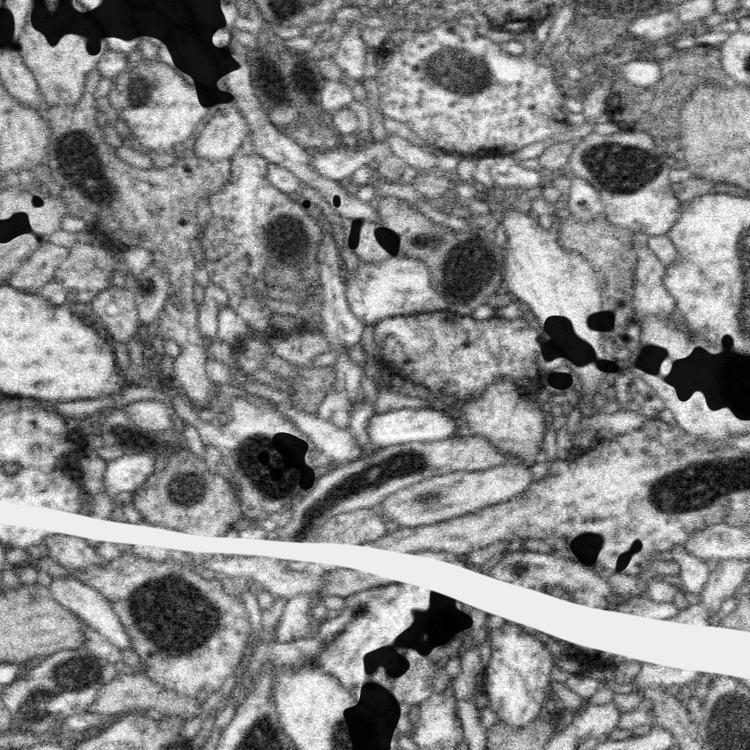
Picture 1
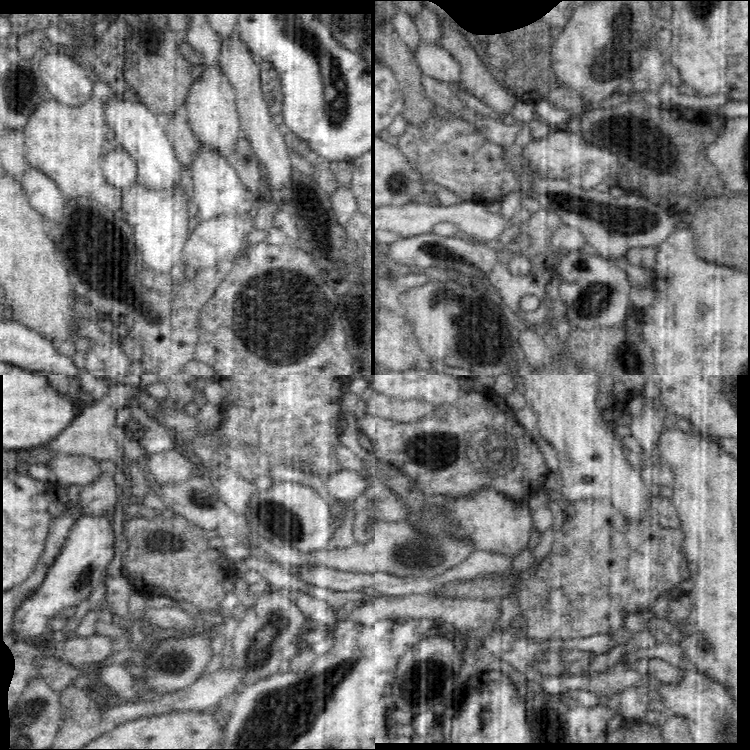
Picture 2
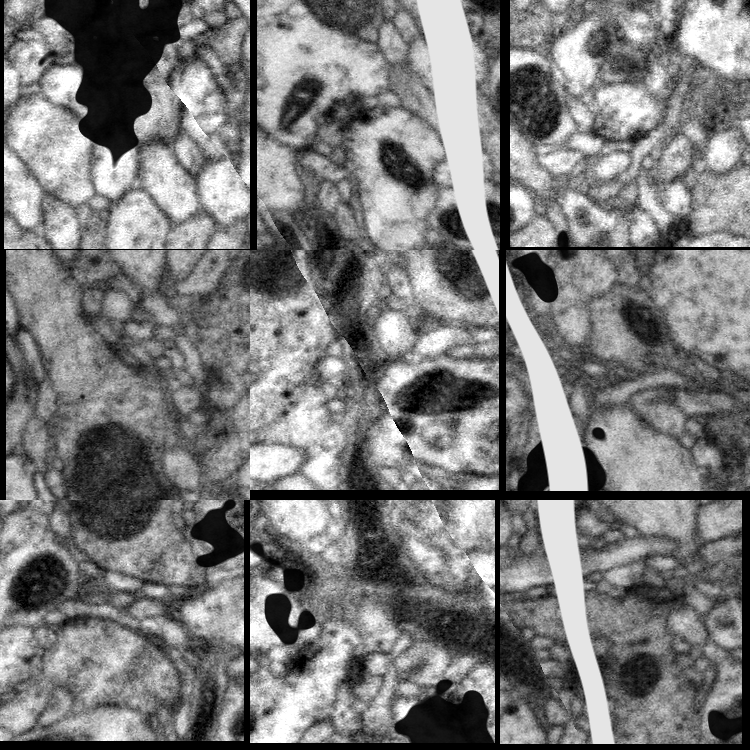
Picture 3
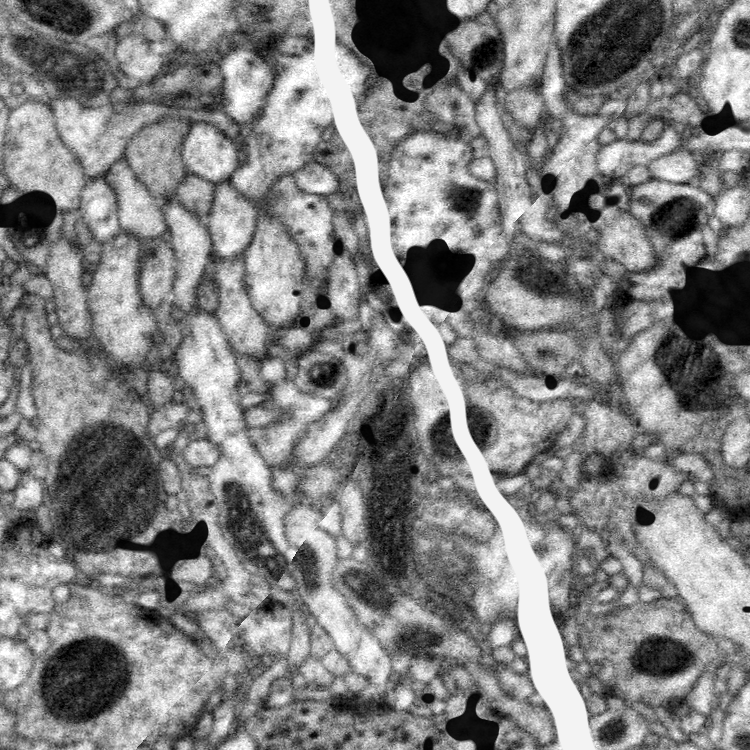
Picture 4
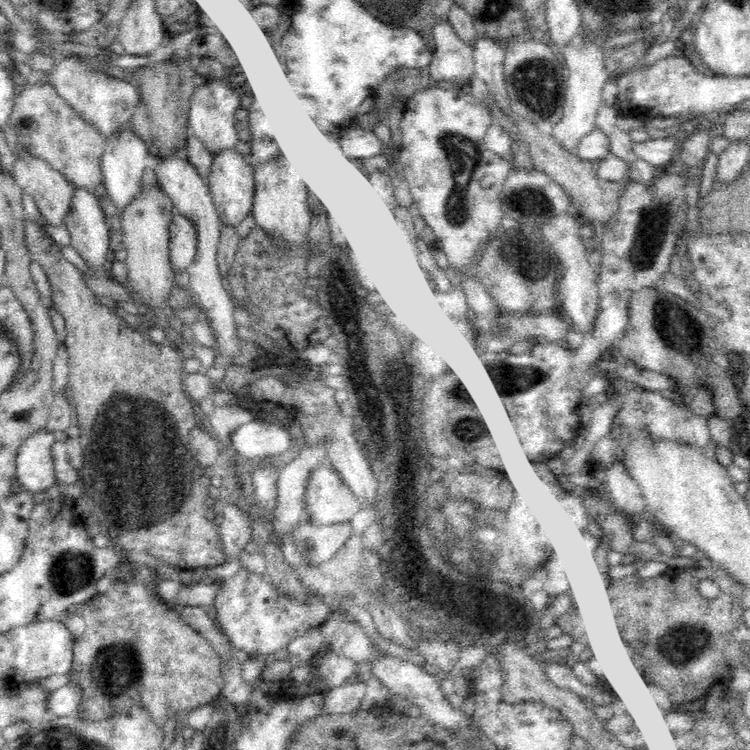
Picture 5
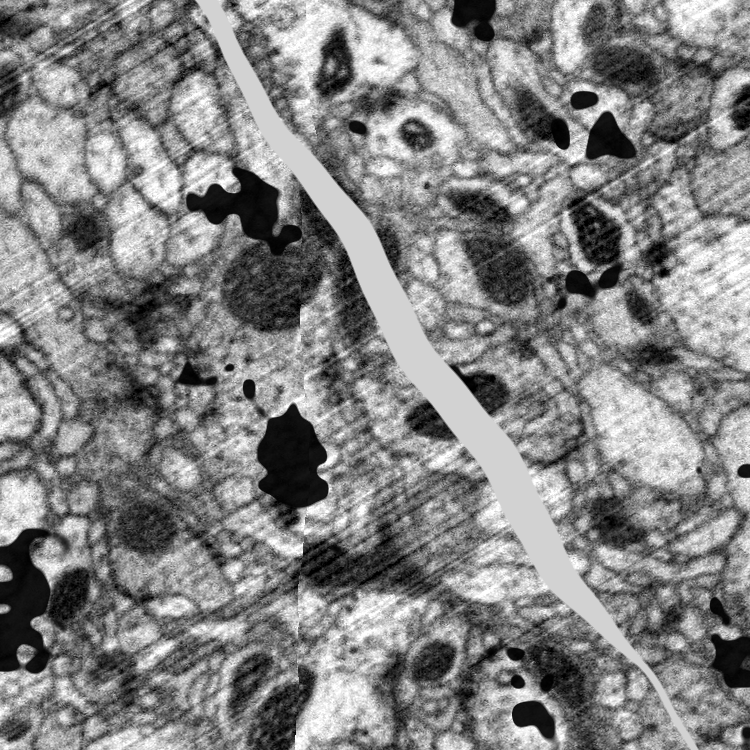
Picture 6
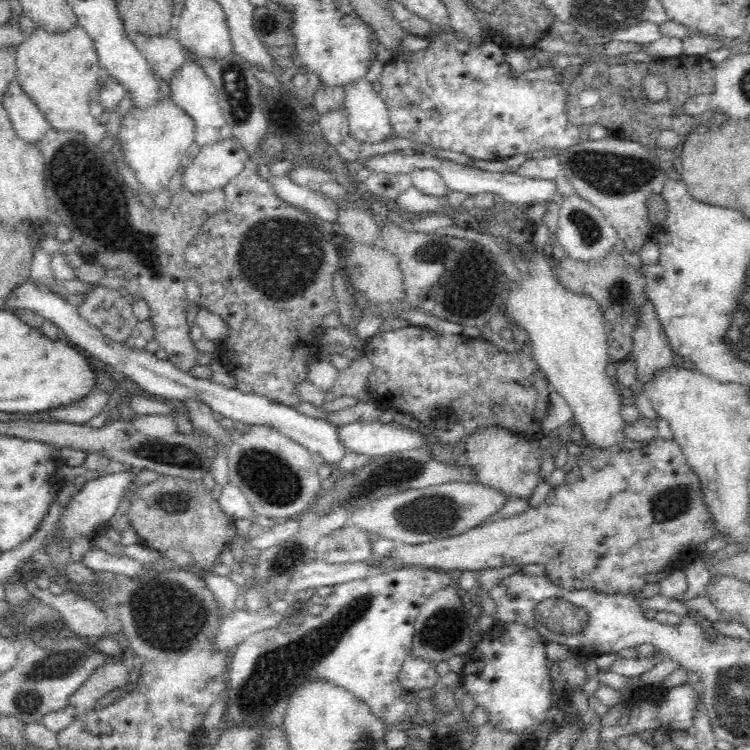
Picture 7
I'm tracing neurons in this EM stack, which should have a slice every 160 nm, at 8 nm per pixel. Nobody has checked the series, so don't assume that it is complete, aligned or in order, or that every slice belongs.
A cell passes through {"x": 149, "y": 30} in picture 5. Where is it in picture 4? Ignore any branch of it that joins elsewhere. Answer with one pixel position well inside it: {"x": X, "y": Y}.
{"x": 135, "y": 56}

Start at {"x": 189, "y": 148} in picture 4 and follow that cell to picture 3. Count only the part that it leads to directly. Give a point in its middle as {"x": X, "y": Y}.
{"x": 193, "y": 96}

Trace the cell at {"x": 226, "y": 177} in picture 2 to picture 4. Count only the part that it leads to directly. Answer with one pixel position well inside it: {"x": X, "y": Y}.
{"x": 232, "y": 222}

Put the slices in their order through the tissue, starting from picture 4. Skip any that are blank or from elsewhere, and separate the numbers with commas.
4, 5, 3, 6, 2, 7, 1

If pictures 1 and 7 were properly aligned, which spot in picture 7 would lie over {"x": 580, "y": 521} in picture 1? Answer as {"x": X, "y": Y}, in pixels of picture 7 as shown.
{"x": 577, "y": 535}

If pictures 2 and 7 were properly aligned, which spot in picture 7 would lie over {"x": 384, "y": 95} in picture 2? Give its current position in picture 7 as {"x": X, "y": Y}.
{"x": 373, "y": 51}

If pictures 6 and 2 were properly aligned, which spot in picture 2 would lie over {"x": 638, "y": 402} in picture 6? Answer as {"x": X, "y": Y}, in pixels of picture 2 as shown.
{"x": 604, "y": 465}

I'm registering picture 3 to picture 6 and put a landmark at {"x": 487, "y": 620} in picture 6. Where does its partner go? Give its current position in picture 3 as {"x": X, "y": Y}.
{"x": 476, "y": 622}

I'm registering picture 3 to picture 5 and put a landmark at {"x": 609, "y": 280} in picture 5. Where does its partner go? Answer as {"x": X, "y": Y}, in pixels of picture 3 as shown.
{"x": 584, "y": 293}

